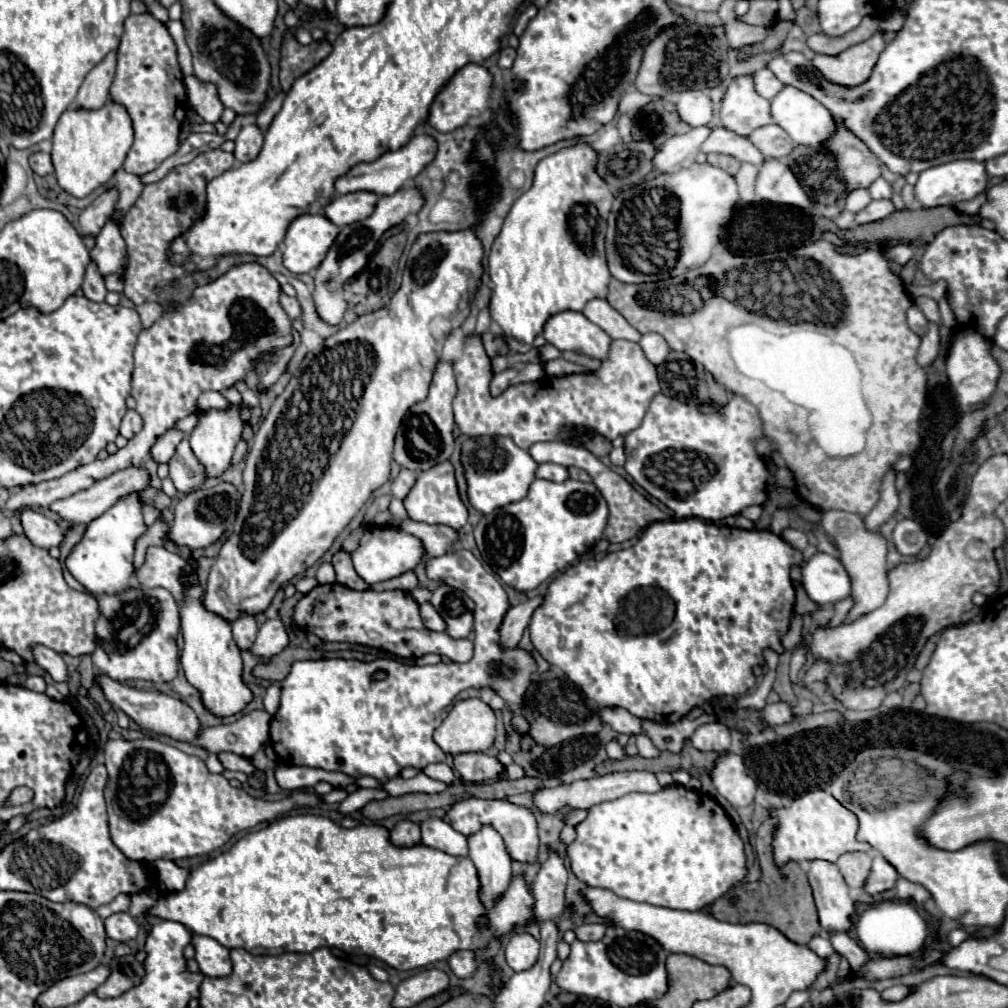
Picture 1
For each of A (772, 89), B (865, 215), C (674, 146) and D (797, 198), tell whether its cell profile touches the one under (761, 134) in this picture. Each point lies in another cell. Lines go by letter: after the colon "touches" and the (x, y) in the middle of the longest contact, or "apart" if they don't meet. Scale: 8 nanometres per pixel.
A: apart
B: apart
C: apart
D: touches (774, 157)

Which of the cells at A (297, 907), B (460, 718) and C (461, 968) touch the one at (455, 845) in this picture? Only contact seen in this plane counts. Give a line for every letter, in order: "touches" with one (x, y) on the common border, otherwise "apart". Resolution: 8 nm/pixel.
A: touches (444, 851)
B: apart
C: apart

